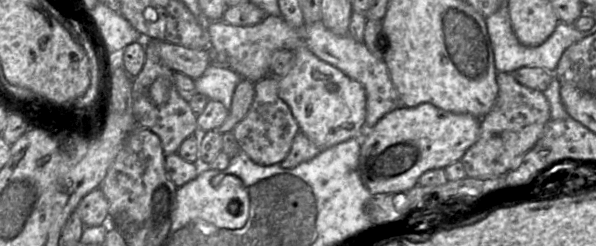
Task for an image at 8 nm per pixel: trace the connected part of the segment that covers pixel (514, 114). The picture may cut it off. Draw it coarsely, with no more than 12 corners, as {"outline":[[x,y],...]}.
{"outline":[[498,72],[468,177],[505,175],[550,120],[543,92]]}

